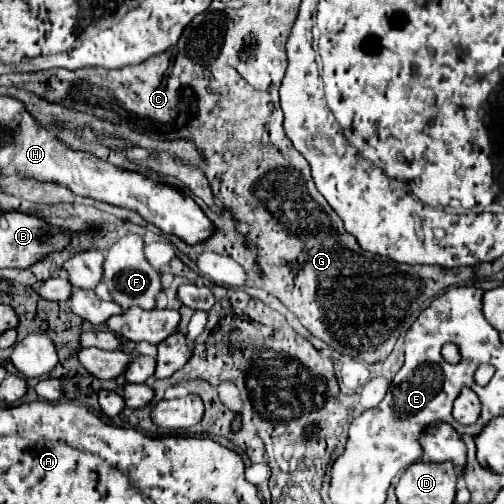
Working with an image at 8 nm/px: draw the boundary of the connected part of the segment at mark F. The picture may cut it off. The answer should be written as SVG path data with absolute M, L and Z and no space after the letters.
M131 233L121 237L107 253L105 253L105 273L103 273L103 283L109 287L113 301L119 303L123 309L131 307L141 307L141 309L155 309L157 307L157 295L163 291L161 285L161 273L151 267L147 261L145 253L145 243L139 235Z

